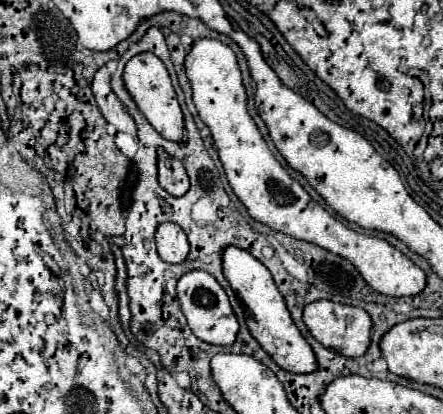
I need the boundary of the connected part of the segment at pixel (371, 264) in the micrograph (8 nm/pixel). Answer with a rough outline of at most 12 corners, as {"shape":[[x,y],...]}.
{"shape":[[195,40],[185,70],[227,180],[255,220],[347,258],[379,294],[427,276],[341,224],[275,160],[235,52]]}

